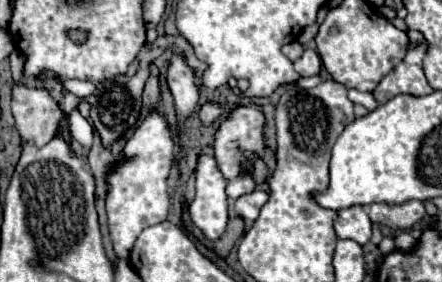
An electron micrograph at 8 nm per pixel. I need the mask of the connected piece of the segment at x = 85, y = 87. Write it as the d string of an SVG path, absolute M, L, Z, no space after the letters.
M69 80L69 82L63 82L63 86L71 92L75 92L79 98L87 98L93 90L95 90L95 84L89 84L89 82L77 82L77 80Z

